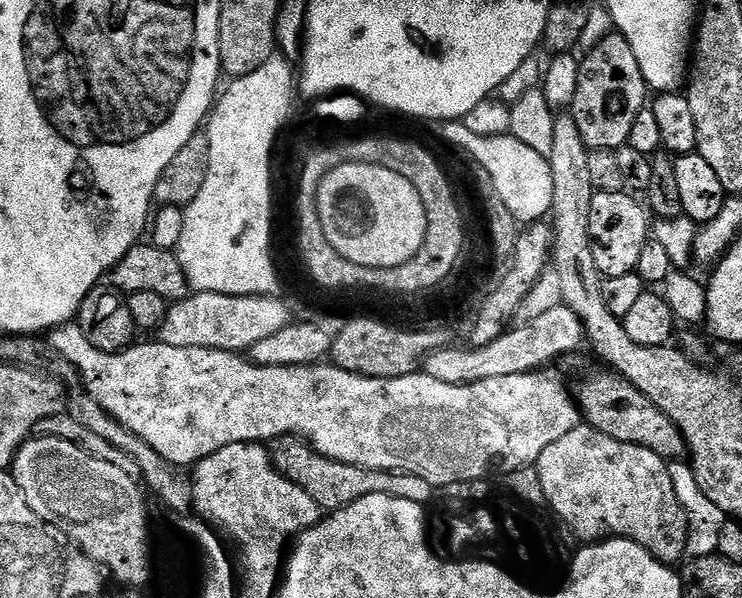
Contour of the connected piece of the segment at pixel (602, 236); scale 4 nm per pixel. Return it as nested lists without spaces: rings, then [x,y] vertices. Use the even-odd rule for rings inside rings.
[[[625,191],[596,192],[590,202],[588,229],[594,262],[601,277],[630,276],[635,273],[642,248],[650,240],[650,216],[645,205],[635,195]]]

